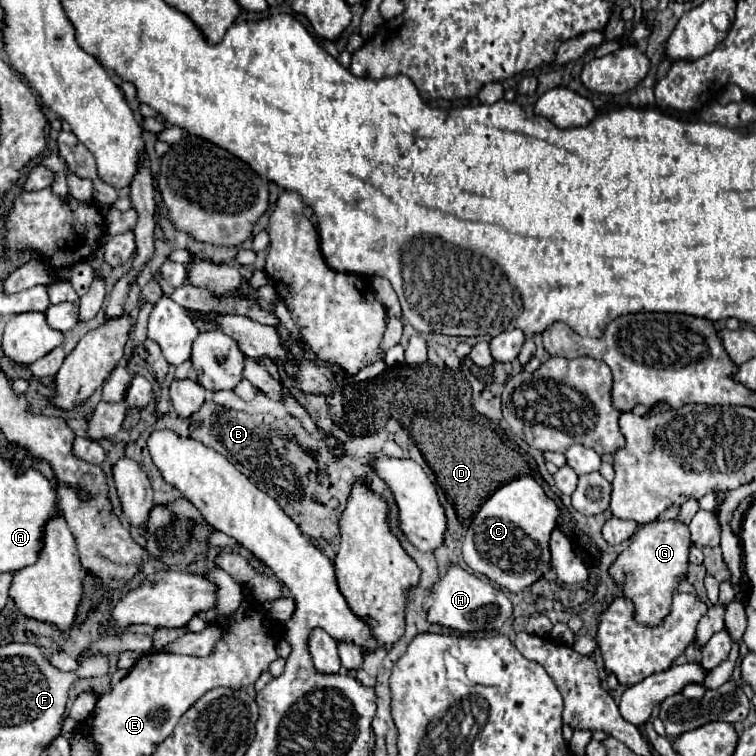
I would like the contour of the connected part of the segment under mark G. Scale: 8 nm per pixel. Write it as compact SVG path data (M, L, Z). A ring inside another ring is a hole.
M679 519L651 521L637 529L631 537L631 545L617 555L609 567L613 583L621 589L621 597L633 603L633 615L639 625L661 625L663 617L671 611L673 593L689 571L689 549L691 549L689 527Z

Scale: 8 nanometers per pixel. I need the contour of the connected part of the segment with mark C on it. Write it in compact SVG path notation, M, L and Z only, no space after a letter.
M517 477L501 485L479 509L463 541L463 561L511 593L521 593L549 571L549 535L559 509L533 477Z

